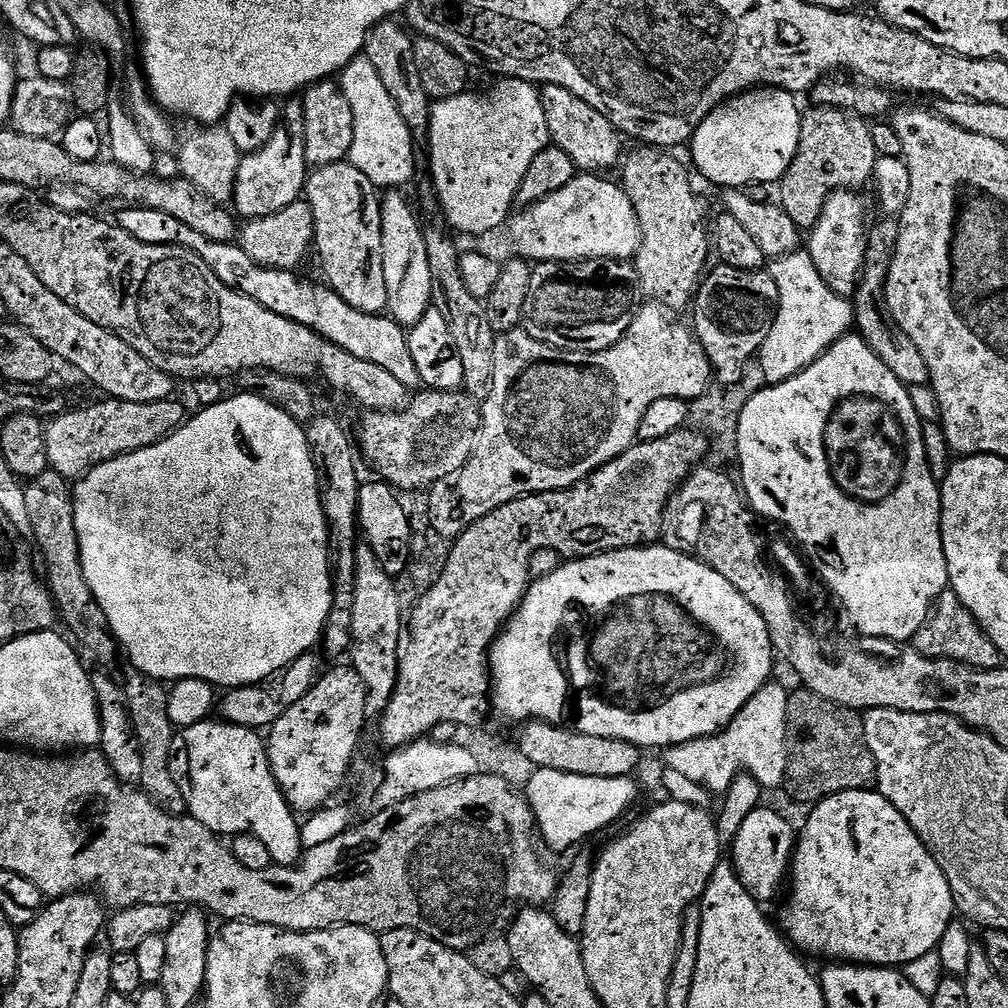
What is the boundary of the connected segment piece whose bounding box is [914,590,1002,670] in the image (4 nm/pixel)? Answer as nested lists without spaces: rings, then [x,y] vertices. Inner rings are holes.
[[[945,590],[932,605],[932,613],[928,615],[928,620],[918,630],[914,650],[923,656],[946,658],[982,670],[998,668],[1002,664],[998,646],[990,642],[990,638],[974,618],[974,614],[970,614],[970,610],[966,610],[966,606],[962,606],[962,602],[950,590]]]

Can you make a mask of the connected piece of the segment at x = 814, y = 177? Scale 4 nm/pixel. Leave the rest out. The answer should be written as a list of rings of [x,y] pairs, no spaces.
[[[812,106],[801,115],[800,141],[796,156],[778,184],[778,203],[802,230],[818,222],[824,203],[833,192],[860,190],[876,175],[876,147],[872,124],[863,116],[843,112],[840,108]]]

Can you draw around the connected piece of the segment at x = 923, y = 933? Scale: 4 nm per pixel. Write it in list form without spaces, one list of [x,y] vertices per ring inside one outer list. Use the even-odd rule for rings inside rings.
[[[850,790],[842,794],[834,794],[830,798],[820,801],[811,809],[808,821],[798,832],[796,841],[796,851],[792,858],[790,869],[790,888],[792,893],[788,896],[788,905],[780,912],[779,927],[785,936],[788,937],[789,944],[801,953],[812,956],[825,956],[828,962],[847,962],[849,964],[859,964],[861,966],[875,966],[878,968],[890,968],[893,966],[903,966],[914,962],[914,958],[922,958],[922,954],[930,954],[940,947],[942,934],[954,922],[957,915],[956,903],[950,890],[950,882],[946,882],[946,874],[942,874],[942,866],[934,862],[930,850],[914,834],[910,822],[898,814],[898,810],[886,799],[878,790]]]

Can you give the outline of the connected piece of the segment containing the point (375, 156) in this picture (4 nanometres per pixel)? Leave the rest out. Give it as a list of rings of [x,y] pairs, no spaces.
[[[363,54],[354,57],[344,67],[344,71],[339,73],[338,83],[350,102],[350,111],[354,114],[354,146],[350,146],[348,160],[358,170],[362,170],[366,178],[370,178],[370,182],[377,190],[403,189],[405,187],[403,184],[410,183],[416,176],[416,148],[412,145],[414,137],[402,114],[398,114],[398,106],[394,98],[390,98],[382,78],[378,78],[378,70],[374,70],[374,62],[370,62],[370,58]]]

